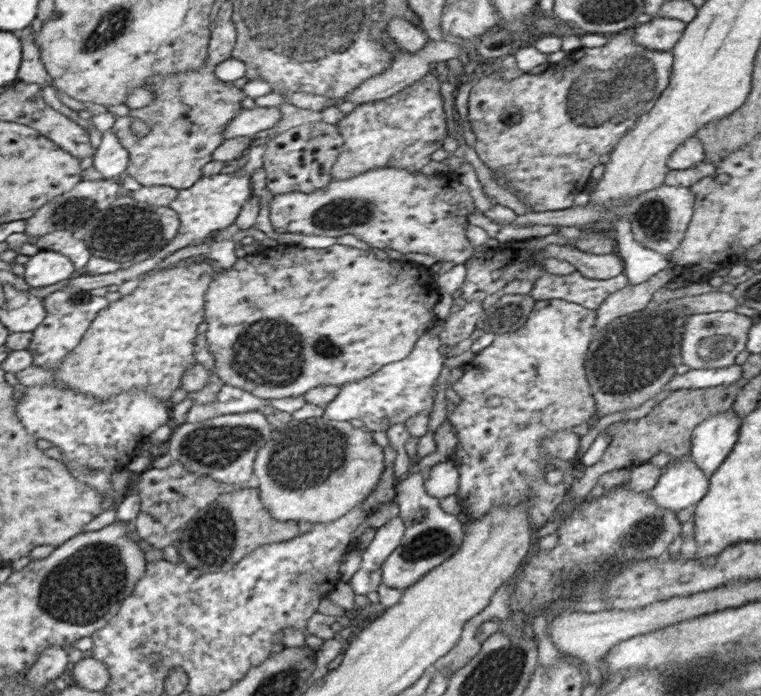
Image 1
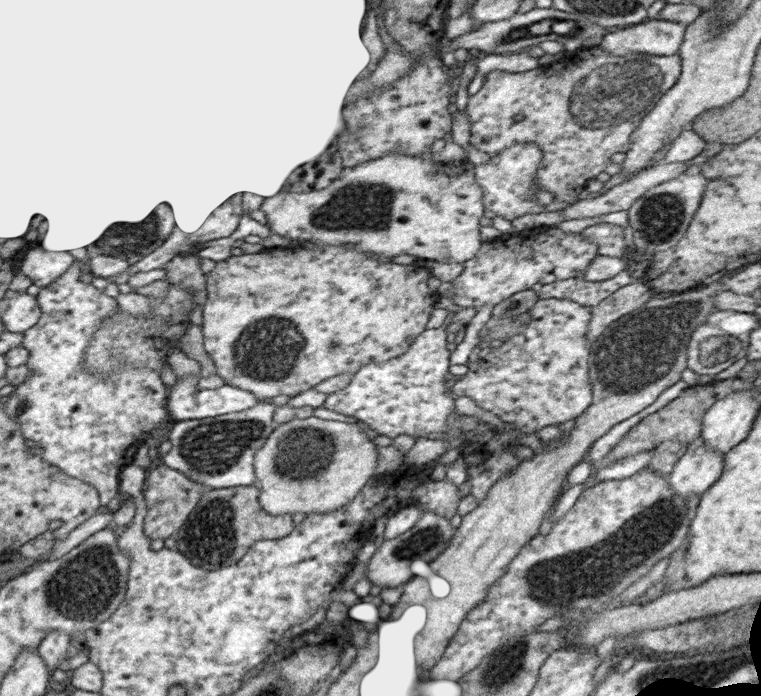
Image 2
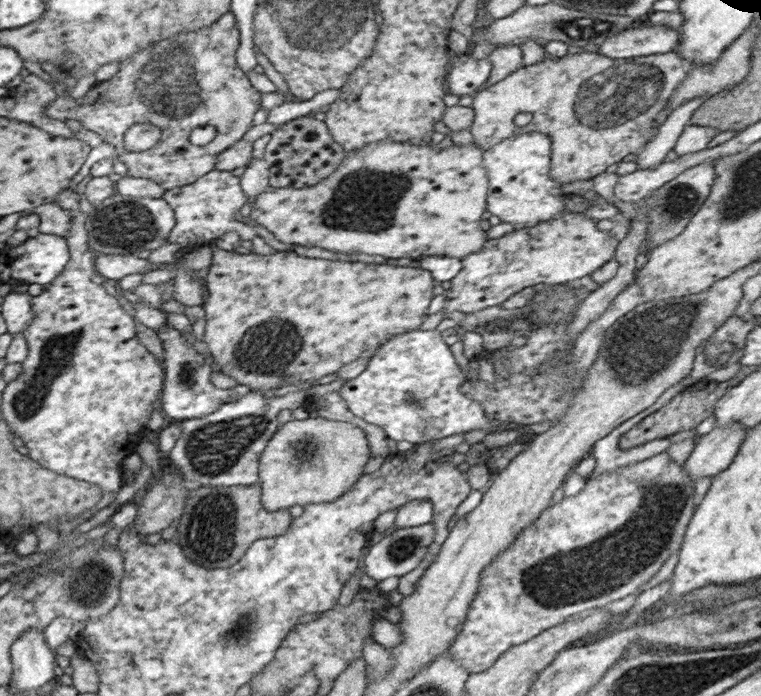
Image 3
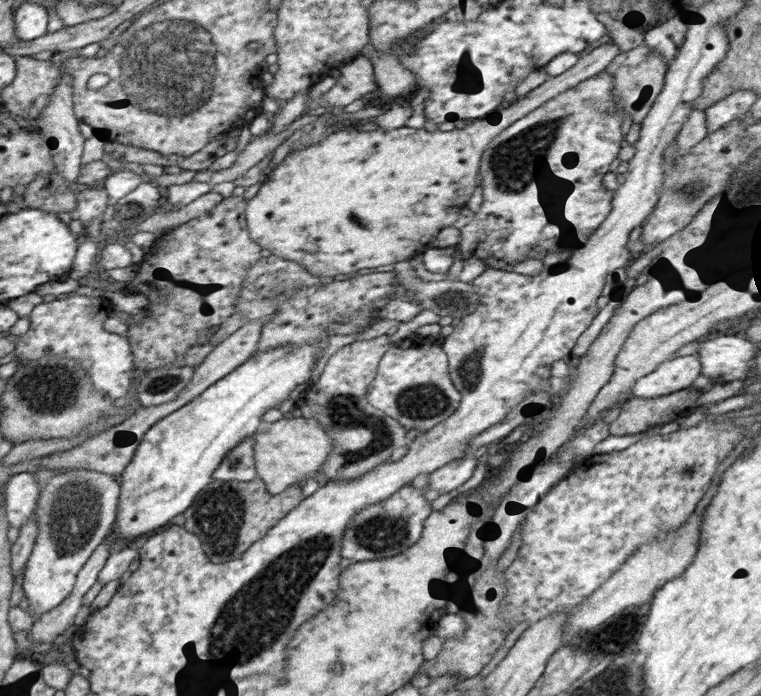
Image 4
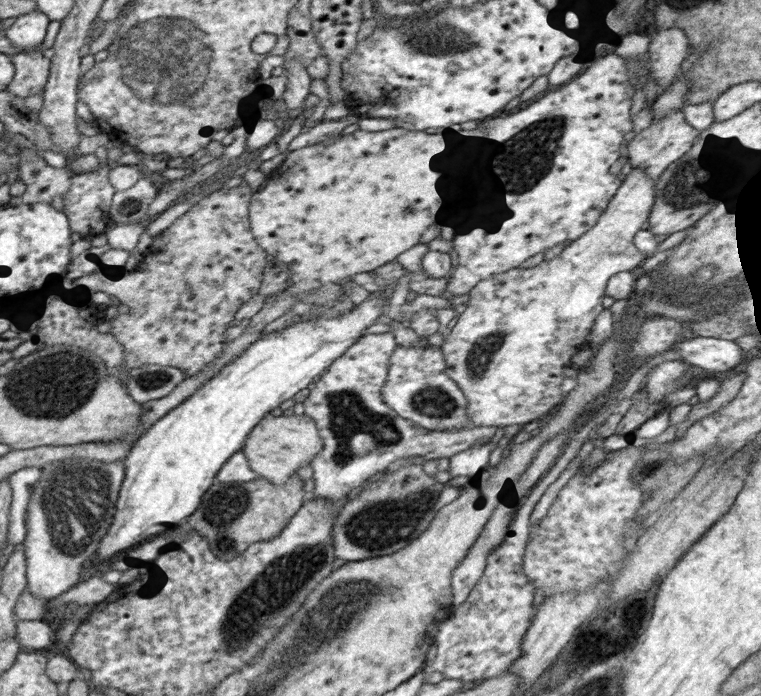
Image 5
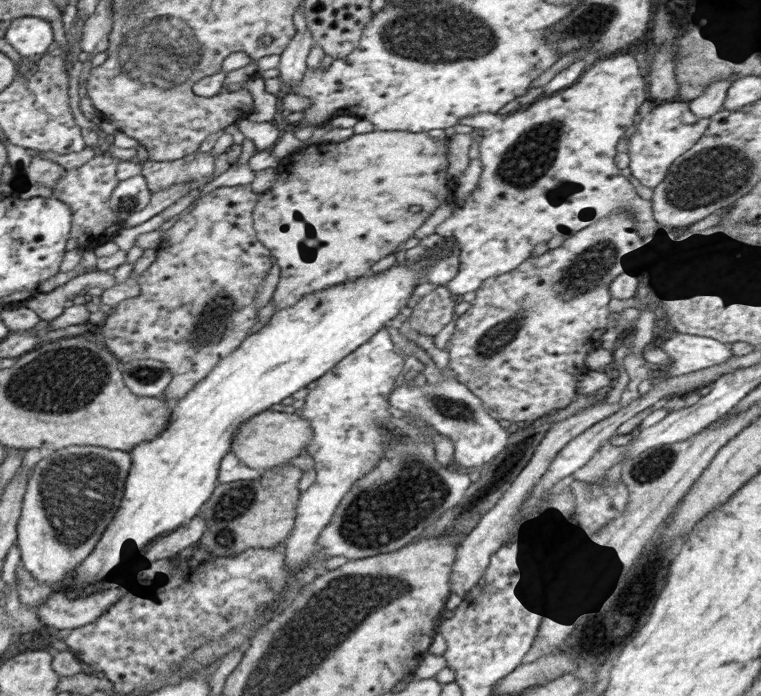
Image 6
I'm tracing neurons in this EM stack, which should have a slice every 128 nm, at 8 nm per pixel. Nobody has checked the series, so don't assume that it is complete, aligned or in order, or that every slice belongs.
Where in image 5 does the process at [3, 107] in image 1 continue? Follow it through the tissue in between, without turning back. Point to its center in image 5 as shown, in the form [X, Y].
[34, 71]

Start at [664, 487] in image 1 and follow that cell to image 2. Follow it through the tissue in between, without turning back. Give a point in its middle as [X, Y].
[697, 471]

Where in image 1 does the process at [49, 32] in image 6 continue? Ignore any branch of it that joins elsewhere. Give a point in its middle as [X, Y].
[12, 9]

